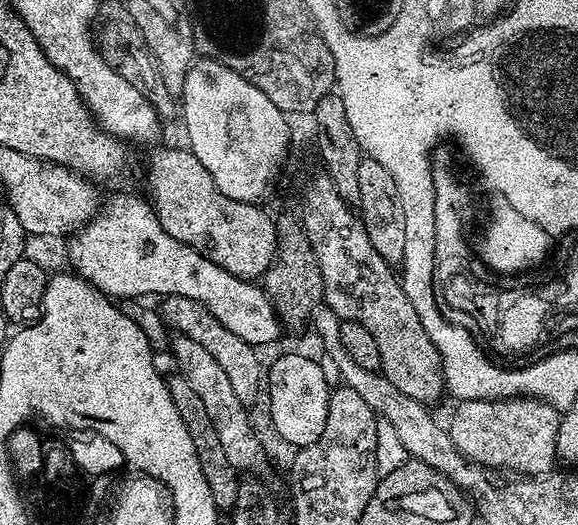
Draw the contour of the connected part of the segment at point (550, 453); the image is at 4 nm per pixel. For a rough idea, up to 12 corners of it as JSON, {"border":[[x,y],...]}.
{"border":[[541,398],[459,401],[449,434],[482,466],[546,475],[560,411]]}

